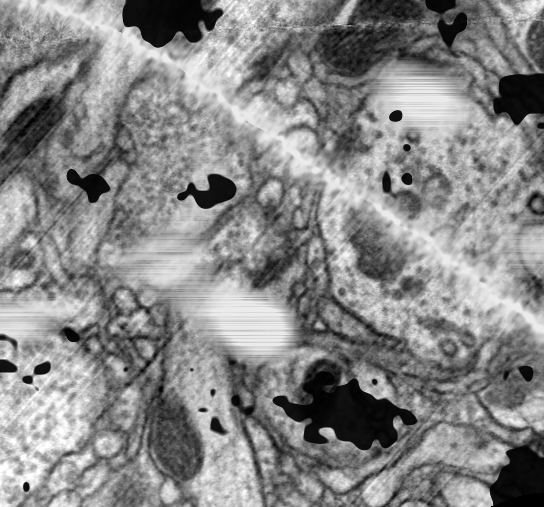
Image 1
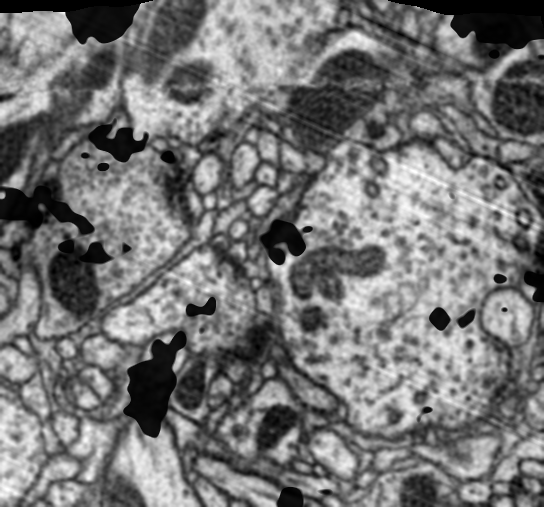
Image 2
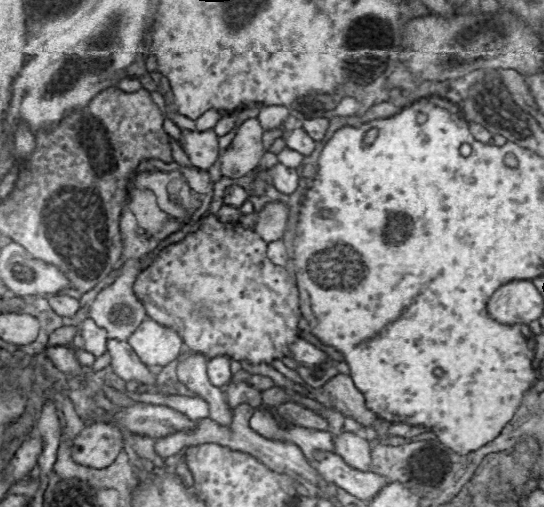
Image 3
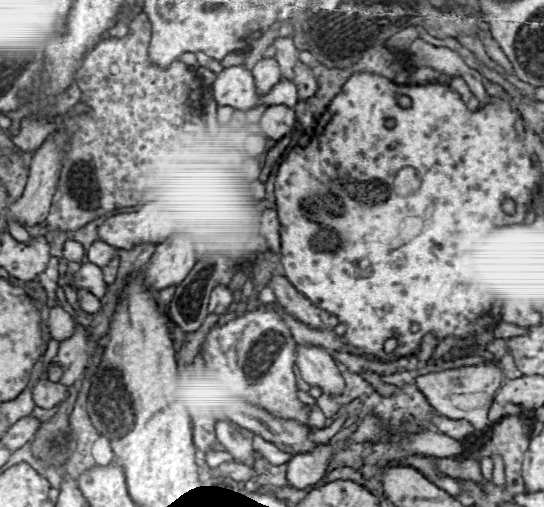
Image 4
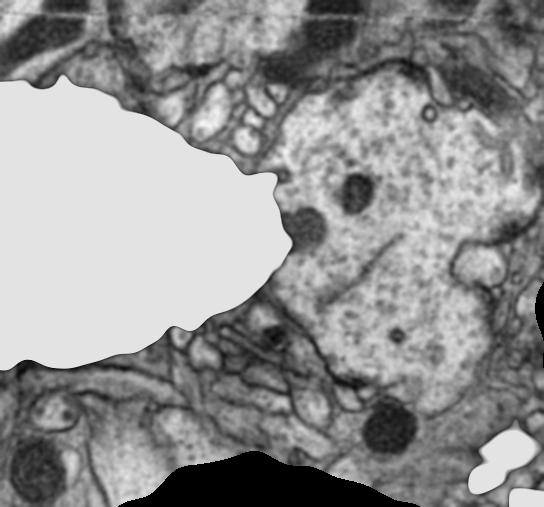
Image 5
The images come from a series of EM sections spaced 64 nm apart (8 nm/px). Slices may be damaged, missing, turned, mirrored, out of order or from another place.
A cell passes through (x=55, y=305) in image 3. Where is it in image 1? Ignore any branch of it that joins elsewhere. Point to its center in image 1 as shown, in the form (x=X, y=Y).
(x=127, y=301)

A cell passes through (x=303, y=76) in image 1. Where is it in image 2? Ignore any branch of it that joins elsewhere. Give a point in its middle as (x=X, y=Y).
(x=269, y=145)

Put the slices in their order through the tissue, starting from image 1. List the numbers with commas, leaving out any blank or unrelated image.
1, 4, 2, 5, 3

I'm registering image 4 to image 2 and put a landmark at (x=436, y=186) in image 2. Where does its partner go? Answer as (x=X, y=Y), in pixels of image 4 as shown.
(x=452, y=122)

